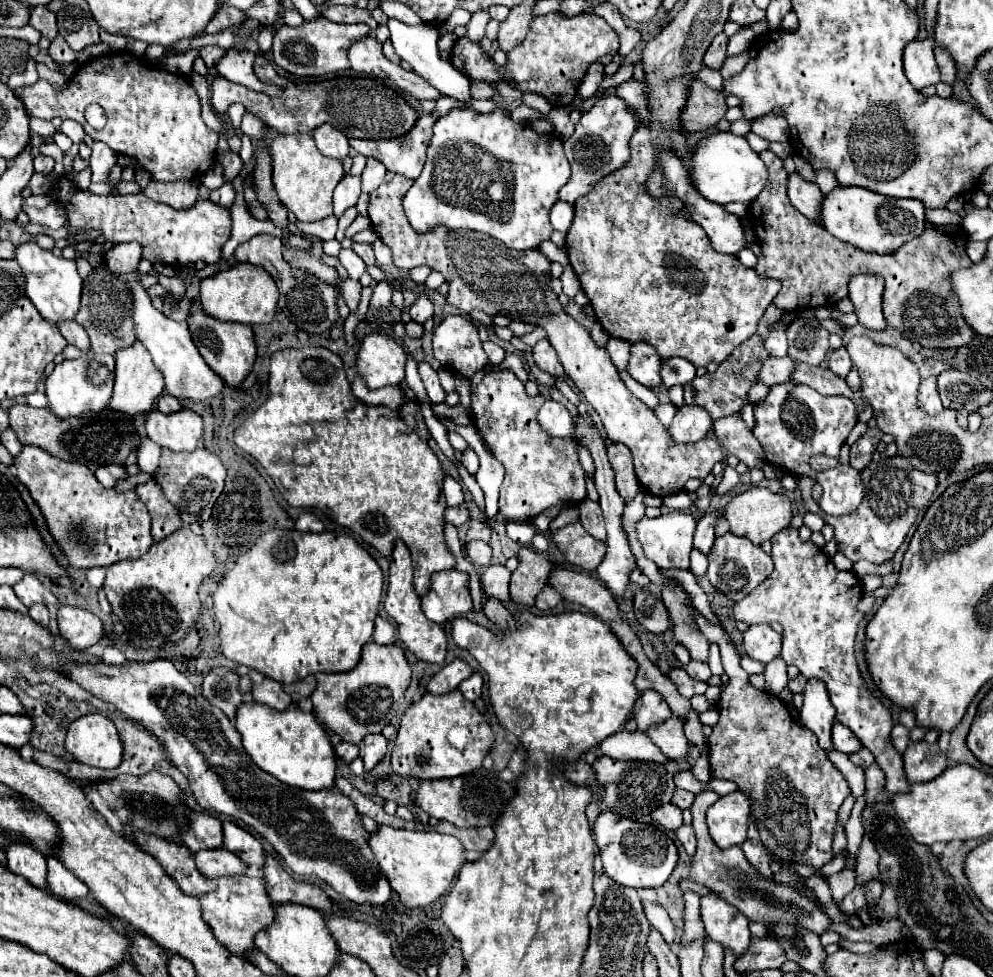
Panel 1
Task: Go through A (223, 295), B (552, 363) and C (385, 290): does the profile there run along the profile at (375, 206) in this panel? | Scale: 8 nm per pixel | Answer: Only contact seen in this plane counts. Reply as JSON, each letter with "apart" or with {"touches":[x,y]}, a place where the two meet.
{"A":"apart","B":{"touches":[556,354]},"C":"apart"}

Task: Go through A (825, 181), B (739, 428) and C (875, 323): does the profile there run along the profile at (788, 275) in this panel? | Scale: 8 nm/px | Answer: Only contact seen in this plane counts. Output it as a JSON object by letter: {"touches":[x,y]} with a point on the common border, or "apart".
{"A":"apart","B":"apart","C":{"touches":[882,293]}}

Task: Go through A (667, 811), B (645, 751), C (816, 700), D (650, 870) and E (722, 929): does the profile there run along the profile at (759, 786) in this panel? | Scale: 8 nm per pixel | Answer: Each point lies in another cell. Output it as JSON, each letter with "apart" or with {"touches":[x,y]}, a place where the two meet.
{"A":"apart","B":"apart","C":{"touches":[816,737]},"D":"apart","E":"apart"}

